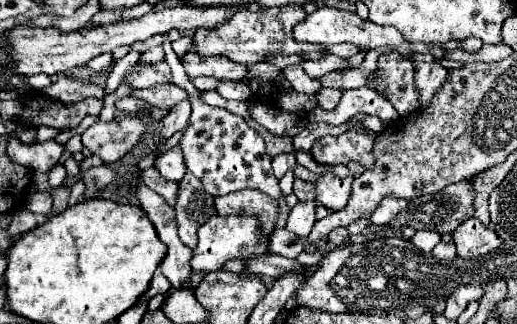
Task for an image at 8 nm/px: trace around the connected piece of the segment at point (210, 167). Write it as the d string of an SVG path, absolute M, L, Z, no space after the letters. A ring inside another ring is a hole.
M168 34L164 35L162 46L165 51L165 61L172 72L172 83L187 91L191 107L193 107L189 125L179 143L189 171L201 179L205 191L211 193L213 197L227 195L227 193L241 191L241 189L259 189L267 193L269 197L279 199L281 189L271 169L271 157L265 153L265 143L259 137L259 133L251 129L241 117L225 109L209 107L199 101L201 92L191 83L189 76L185 73L179 58L172 49L172 41Z

